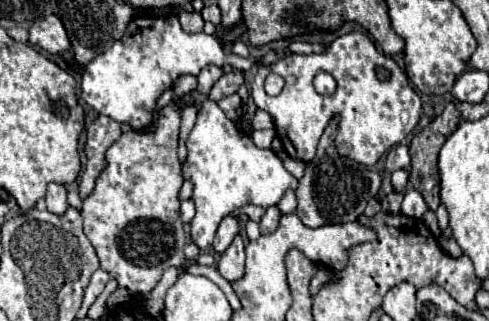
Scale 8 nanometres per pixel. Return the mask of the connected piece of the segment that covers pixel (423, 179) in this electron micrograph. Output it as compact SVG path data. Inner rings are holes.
M450 102L448 108L436 118L432 120L426 128L422 128L410 142L410 158L412 158L412 164L410 164L410 184L414 186L414 190L418 190L428 208L436 212L436 208L440 206L440 176L438 176L438 152L442 148L442 144L446 142L446 138L458 128L460 124L460 112L456 110L456 106Z

